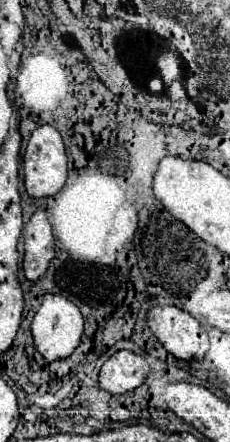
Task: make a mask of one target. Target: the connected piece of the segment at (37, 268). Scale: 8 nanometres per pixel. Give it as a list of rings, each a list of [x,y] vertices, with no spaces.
[[[36,211],[24,227],[24,275],[28,281],[42,277],[54,259],[54,235],[50,221]]]

